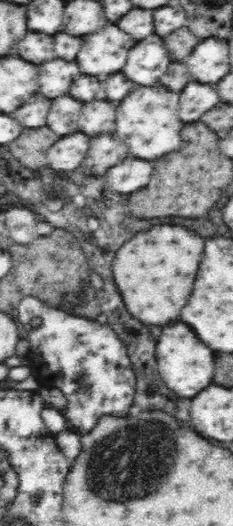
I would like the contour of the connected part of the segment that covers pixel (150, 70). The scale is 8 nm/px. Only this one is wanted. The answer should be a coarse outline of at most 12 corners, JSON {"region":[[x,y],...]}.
{"region":[[151,35],[129,51],[123,73],[157,85],[171,59]]}

